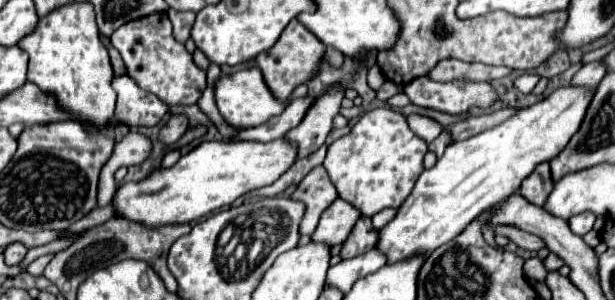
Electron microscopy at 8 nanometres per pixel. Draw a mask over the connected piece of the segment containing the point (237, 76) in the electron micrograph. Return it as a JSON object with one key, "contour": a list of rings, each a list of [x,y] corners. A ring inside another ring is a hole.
{"contour":[[[248,68],[248,70],[240,70],[240,72],[234,72],[230,76],[220,76],[220,80],[216,82],[216,104],[218,104],[218,110],[220,114],[224,116],[224,120],[234,126],[236,130],[242,130],[242,128],[254,128],[254,126],[260,126],[264,122],[268,122],[272,116],[278,116],[286,104],[294,98],[302,98],[308,94],[308,86],[302,84],[300,88],[296,88],[288,100],[278,100],[272,90],[268,90],[266,82],[264,82],[264,76],[258,68]]]}

